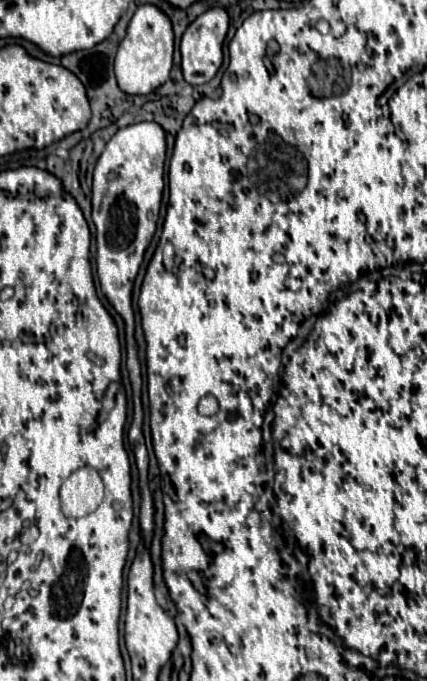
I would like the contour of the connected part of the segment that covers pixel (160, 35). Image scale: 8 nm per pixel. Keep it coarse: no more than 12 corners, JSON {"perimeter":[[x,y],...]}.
{"perimeter":[[135,9],[115,57],[119,87],[147,95],[169,79],[173,25]]}

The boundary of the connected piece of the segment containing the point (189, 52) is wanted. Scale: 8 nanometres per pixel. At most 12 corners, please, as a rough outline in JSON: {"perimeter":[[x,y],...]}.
{"perimeter":[[199,15],[181,37],[181,71],[203,85],[223,63],[229,15]]}

